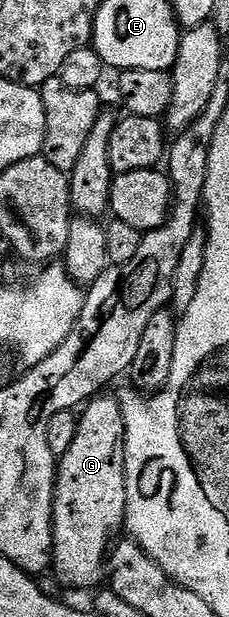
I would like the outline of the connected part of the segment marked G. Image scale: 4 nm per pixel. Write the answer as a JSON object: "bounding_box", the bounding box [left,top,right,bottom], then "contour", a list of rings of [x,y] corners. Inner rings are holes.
{"bounding_box":[51,394,127,589],"contour":[[[100,394],[87,401],[78,413],[77,438],[69,450],[58,457],[55,469],[55,501],[53,502],[53,550],[51,562],[53,575],[67,588],[98,589],[105,580],[105,565],[112,547],[111,531],[122,529],[127,518],[127,483],[123,465],[123,439],[125,422],[118,399],[113,395]]]}

